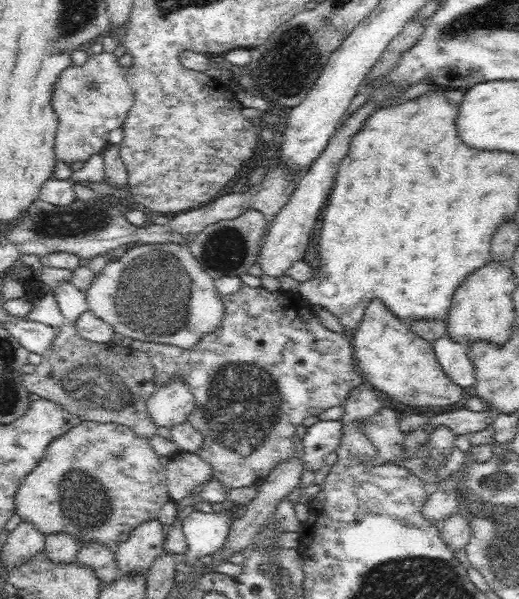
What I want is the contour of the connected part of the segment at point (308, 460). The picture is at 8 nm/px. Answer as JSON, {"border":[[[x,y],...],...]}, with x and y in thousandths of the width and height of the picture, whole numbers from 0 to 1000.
{"border":[[[615,703],[592,715],[584,728],[588,745],[580,761],[584,783],[611,790],[626,773],[626,763],[649,755],[661,728],[661,708],[655,703]]]}

